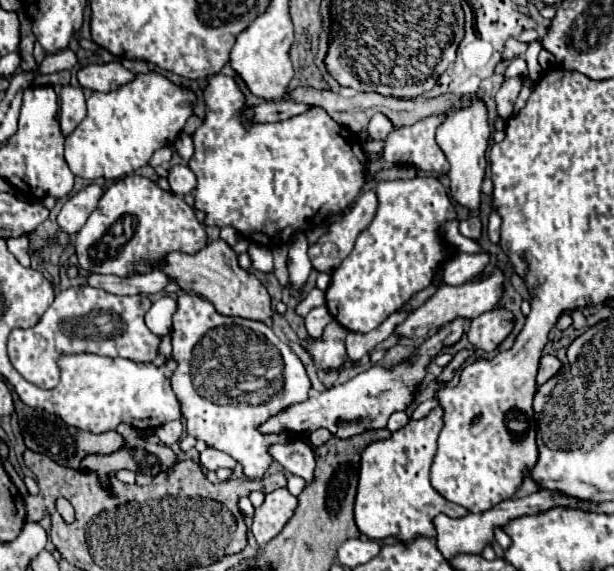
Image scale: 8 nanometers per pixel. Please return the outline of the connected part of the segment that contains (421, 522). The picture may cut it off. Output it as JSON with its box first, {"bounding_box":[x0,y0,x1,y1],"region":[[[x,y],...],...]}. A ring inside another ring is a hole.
{"bounding_box":[355,406,467,544],"region":[[[437,406],[425,418],[409,420],[409,424],[399,428],[397,432],[393,432],[391,438],[371,442],[361,452],[359,486],[357,486],[357,498],[355,498],[355,522],[357,522],[357,528],[371,540],[383,540],[383,538],[393,536],[399,542],[409,544],[411,540],[415,540],[419,536],[433,538],[435,536],[433,518],[437,514],[447,514],[451,518],[459,518],[459,516],[467,514],[465,508],[461,508],[459,504],[453,504],[453,502],[445,500],[441,494],[437,494],[437,490],[429,482],[429,468],[431,468],[435,452],[437,452],[437,436],[439,436],[441,426],[443,426],[443,410]]]}

